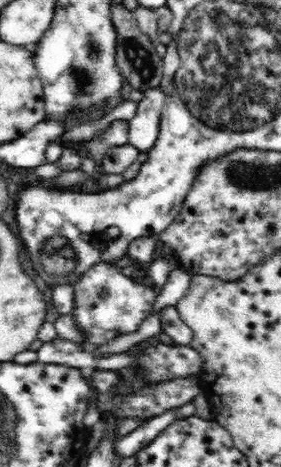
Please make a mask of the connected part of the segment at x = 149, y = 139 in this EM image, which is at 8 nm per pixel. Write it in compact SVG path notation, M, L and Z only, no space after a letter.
M160 87L143 93L144 97L139 101L137 114L129 121L129 143L139 152L148 152L157 139L161 110L168 100Z

